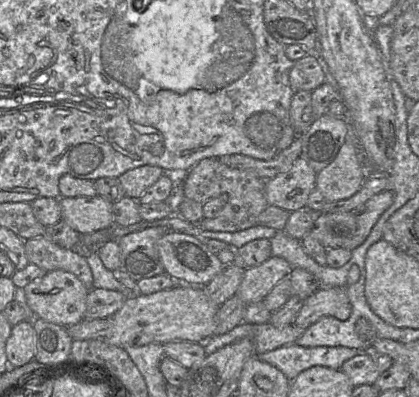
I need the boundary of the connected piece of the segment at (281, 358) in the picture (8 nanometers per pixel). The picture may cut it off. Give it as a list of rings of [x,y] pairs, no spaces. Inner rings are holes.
[[[292,343],[256,356],[280,370],[289,381],[293,381],[301,372],[314,366],[340,369],[344,362],[361,352],[363,351],[343,346],[302,347]]]

